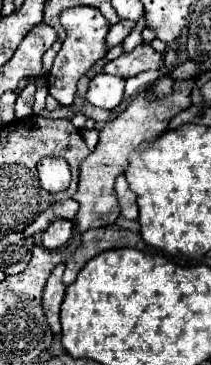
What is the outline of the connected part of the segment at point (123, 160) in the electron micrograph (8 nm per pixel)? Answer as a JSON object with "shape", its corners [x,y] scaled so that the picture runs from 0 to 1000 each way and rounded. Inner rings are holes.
{"shape":[[[820,230],[820,258],[791,268],[706,268],[697,258],[659,258],[545,329],[507,334],[488,356],[469,362],[469,395],[460,405],[384,444],[374,455],[374,515],[346,537],[374,553],[374,581],[355,592],[355,625],[374,636],[403,636],[422,625],[479,625],[507,614],[536,614],[564,592],[555,537],[545,537],[545,488],[592,471],[611,455],[611,422],[659,405],[678,389],[725,389],[754,378],[791,351],[801,329],[905,290],[905,241],[867,241],[867,230]]]}

